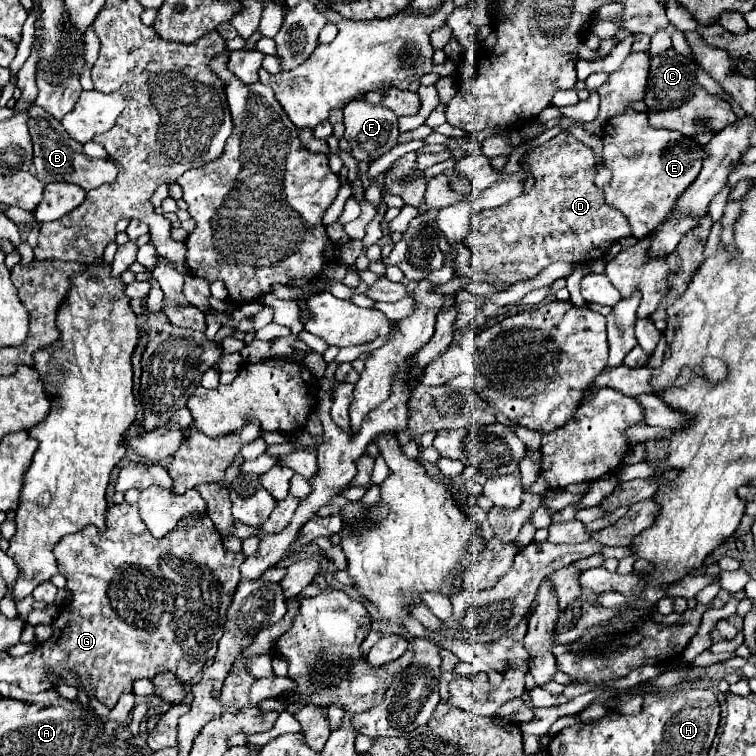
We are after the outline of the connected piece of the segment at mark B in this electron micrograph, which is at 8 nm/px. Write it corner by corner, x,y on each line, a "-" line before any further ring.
31,106
27,112
29,112
29,132
31,132
31,140
33,140
33,152
35,152
33,166
37,168
37,178
43,184
73,182
87,192
87,190
99,188
101,184
115,182
117,168
107,160
93,160
93,158
85,156
83,146
67,136
61,122
57,122
53,116
47,116
47,112
43,112
43,108

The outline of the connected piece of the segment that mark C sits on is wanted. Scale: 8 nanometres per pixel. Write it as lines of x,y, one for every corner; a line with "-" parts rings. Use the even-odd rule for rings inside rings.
673,48
667,50
663,56
657,56
657,58
651,60
651,72
649,72
645,104
647,104
649,124
653,128
677,130
687,138
697,136
695,142
701,144
701,146
705,146
711,140
711,136
715,136
715,132
719,132
719,128
731,126
737,120
737,116
733,114
729,104
725,104
717,96
711,96
709,92
705,92
697,84
695,64
685,56
679,56
-
697,120
703,120
711,128
711,132
699,132
697,126
695,126

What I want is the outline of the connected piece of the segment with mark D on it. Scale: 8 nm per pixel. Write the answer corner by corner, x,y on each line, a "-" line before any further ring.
563,132
535,147
524,156
522,165
529,168
535,179
531,190
499,208
485,210
475,218
471,218
471,232
467,236
467,246
471,248
471,266
479,282
495,286
515,284
519,280
535,278
543,268
547,268
555,260
567,260
577,264
601,260
605,258
613,242
617,242
621,236
631,234
627,218
605,202
603,188
597,188
593,182
597,174
593,150
575,140
571,134

